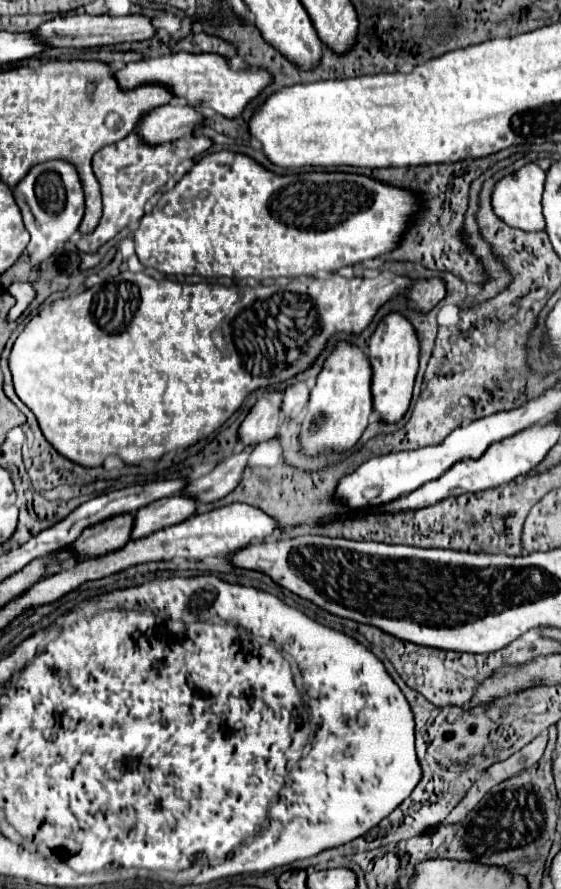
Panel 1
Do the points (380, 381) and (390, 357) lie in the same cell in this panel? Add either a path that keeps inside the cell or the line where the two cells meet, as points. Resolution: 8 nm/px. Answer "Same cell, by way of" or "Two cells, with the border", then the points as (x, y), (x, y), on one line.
Same cell, by way of (387, 369)

